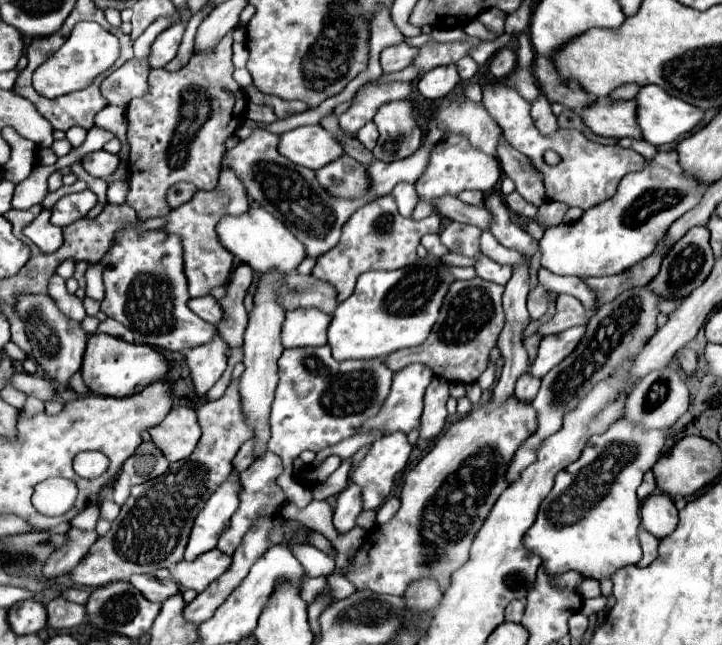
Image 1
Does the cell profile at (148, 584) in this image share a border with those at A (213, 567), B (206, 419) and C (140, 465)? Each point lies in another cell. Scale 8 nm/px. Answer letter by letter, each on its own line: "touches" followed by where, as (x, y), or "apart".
A: touches (175, 582)
B: touches (141, 573)
C: apart

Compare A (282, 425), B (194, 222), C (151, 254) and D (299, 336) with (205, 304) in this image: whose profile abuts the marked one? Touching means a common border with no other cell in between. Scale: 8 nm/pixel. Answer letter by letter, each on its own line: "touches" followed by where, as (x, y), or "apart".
A: apart
B: touches (200, 296)
C: touches (198, 315)
D: apart

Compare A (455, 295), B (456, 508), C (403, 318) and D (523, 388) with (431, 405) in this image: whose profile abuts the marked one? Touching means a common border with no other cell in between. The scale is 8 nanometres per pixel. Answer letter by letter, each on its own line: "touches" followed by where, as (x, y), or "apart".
A: touches (442, 378)
B: touches (441, 432)
C: apart
D: apart

